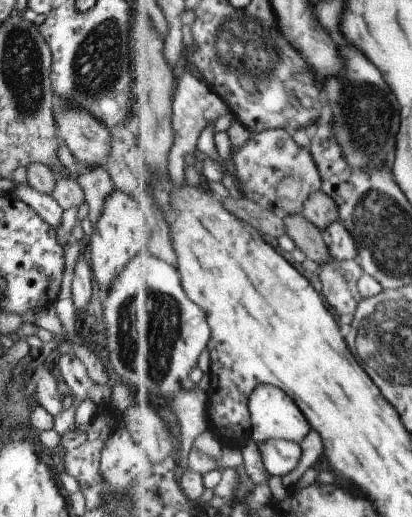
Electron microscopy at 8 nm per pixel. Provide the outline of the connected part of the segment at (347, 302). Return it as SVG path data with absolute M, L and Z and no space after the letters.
M333 258L320 269L323 294L340 315L342 326L355 322L360 304L365 300L359 290L360 280L365 274L358 260L340 261Z

